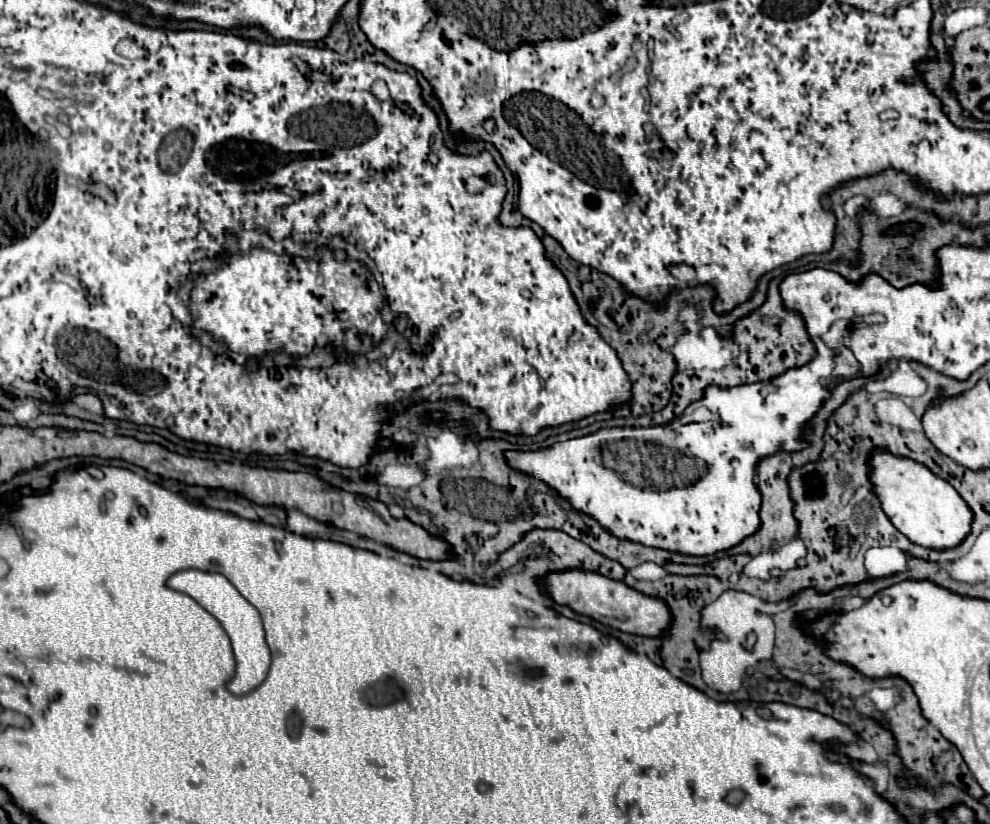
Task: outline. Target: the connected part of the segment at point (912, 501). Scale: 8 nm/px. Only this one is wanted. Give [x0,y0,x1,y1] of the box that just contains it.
[869,450,973,550]

